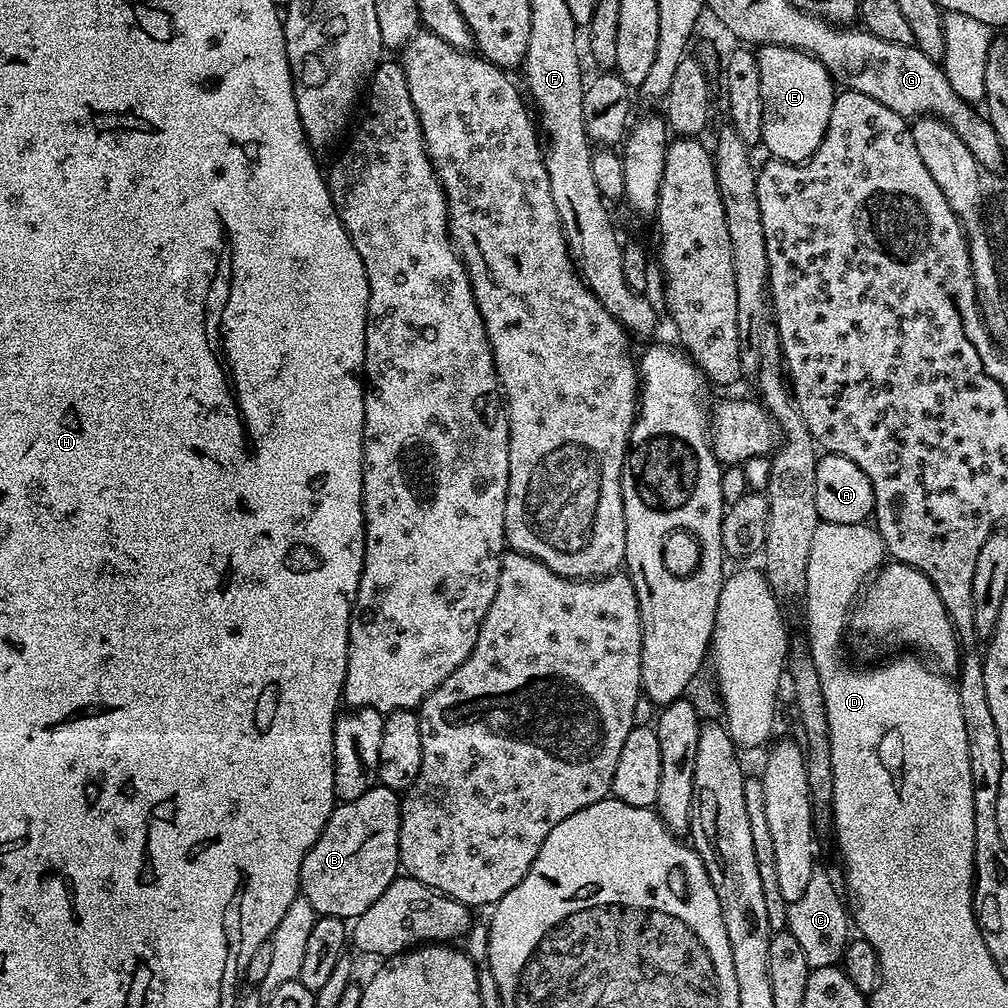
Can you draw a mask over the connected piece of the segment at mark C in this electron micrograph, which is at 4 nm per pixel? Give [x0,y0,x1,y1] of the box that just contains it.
[787,864,850,969]

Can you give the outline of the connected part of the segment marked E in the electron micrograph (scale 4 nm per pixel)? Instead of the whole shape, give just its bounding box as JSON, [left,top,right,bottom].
[756,44,836,163]

